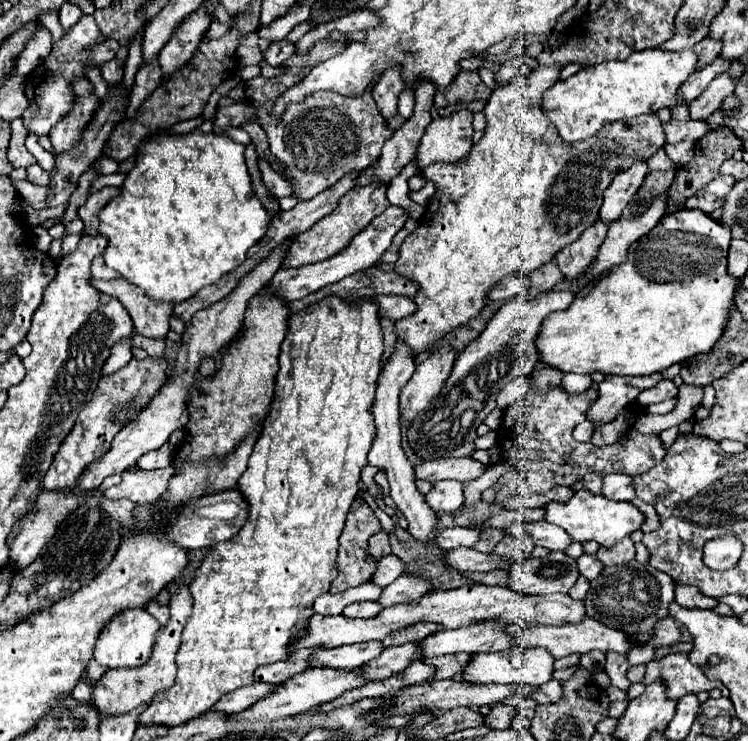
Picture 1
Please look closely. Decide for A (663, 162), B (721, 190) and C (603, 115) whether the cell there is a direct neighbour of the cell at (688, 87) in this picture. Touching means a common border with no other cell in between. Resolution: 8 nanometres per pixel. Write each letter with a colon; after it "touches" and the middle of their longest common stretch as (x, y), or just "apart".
A: apart
B: apart
C: touches (681, 84)

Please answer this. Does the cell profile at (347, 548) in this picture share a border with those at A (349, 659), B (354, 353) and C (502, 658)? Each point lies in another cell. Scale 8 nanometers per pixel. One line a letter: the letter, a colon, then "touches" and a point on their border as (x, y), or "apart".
A: apart
B: touches (338, 545)
C: apart

